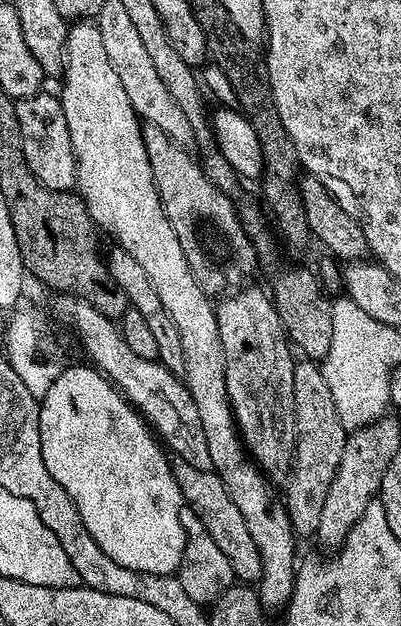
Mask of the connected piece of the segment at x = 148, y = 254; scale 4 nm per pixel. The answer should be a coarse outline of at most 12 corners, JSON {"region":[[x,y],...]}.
{"region":[[97,22],[60,82],[90,218],[148,273],[184,345],[212,470],[260,549],[266,609],[296,536],[248,454],[215,304],[164,213]]}

